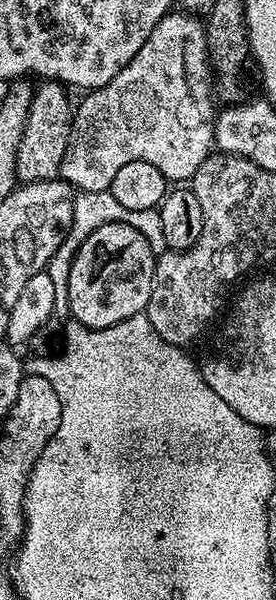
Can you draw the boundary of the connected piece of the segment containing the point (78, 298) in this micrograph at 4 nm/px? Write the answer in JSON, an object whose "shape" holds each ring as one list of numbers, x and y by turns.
{"shape":[[124,223,106,224,97,228,79,245,79,250,72,260,68,275,69,317,79,322,81,326,99,330,143,313,148,304,148,296,152,296,155,257,148,240,136,228]]}

